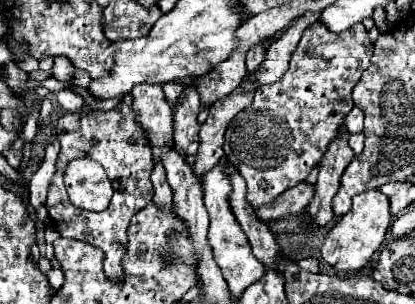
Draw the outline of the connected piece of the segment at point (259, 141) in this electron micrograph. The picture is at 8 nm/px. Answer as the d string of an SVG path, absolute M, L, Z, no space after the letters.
M315 21L305 31L291 55L289 71L283 75L281 81L273 85L261 85L255 95L255 103L245 107L233 121L231 127L225 131L225 157L227 161L241 173L247 183L247 201L253 209L271 203L289 187L305 181L307 173L313 165L317 165L327 149L327 143L335 139L339 125L343 123L345 115L353 109L351 91L359 81L359 75L369 67L373 55L373 45L369 41L367 29L359 23L359 27L351 27L351 31L333 33L323 23Z

